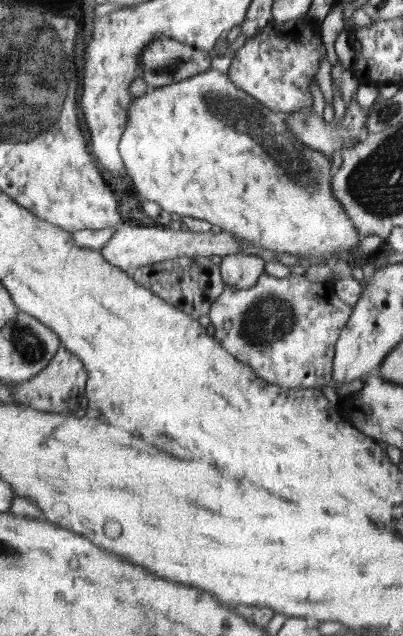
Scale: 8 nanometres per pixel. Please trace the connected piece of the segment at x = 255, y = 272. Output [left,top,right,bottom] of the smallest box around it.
[220,252,266,290]

